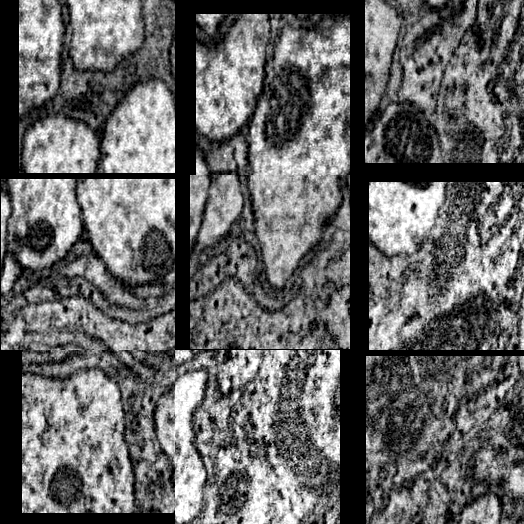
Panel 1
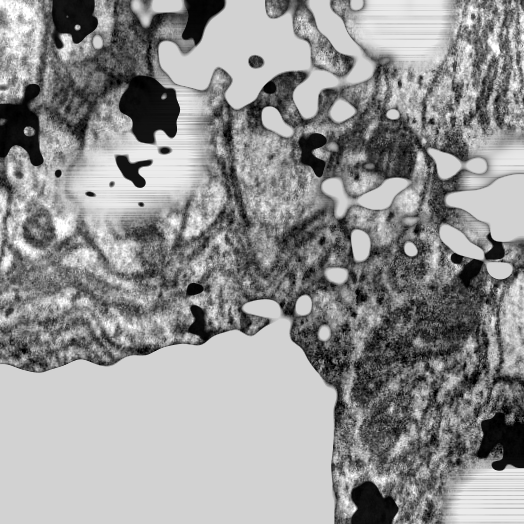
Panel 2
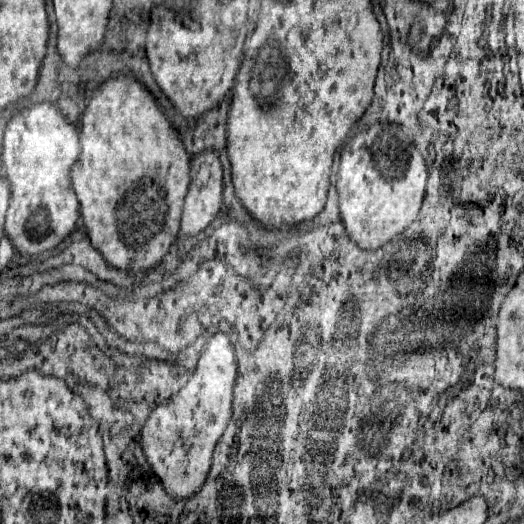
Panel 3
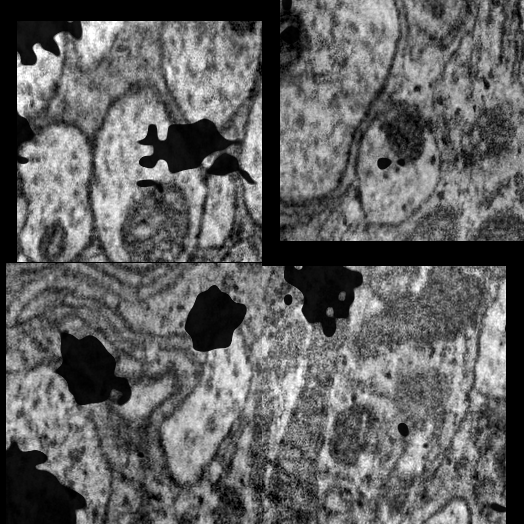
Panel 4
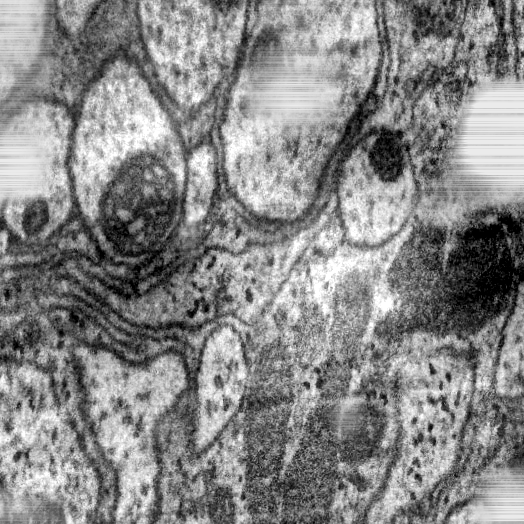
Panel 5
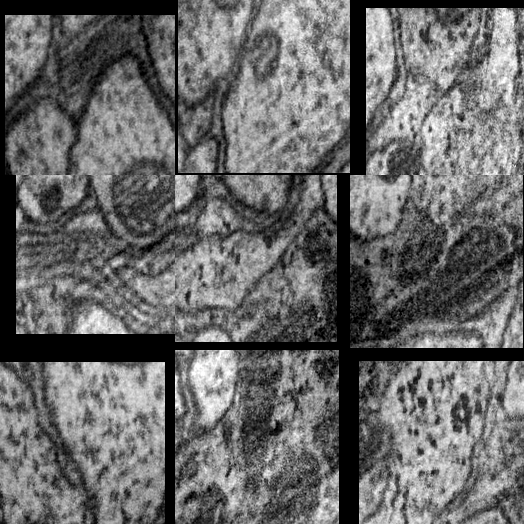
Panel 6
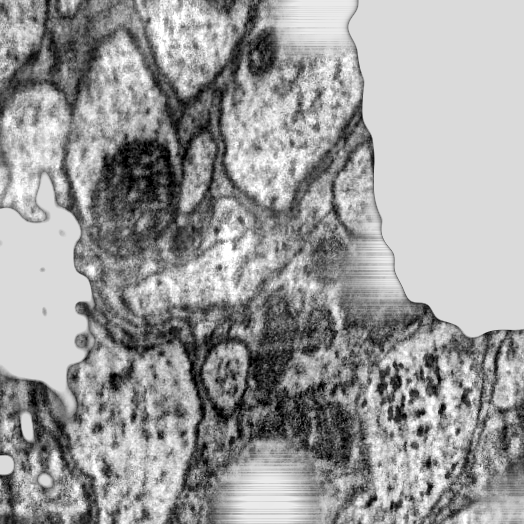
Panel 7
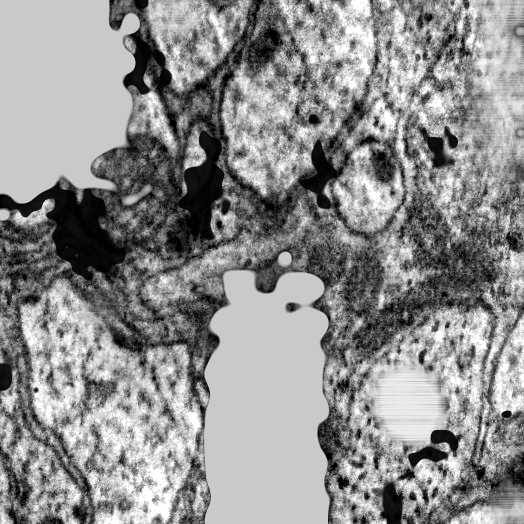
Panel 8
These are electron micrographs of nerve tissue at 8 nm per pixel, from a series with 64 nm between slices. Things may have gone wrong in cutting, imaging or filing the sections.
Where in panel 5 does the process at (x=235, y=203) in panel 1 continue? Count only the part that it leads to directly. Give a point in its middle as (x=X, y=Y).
(x=201, y=190)

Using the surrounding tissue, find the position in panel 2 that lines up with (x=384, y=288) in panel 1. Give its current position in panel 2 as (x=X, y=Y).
(x=365, y=281)

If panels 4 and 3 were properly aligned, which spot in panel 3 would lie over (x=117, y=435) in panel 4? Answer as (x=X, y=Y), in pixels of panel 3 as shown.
(x=111, y=434)

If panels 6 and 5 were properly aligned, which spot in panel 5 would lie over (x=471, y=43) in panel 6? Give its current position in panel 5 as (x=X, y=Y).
(x=455, y=35)

